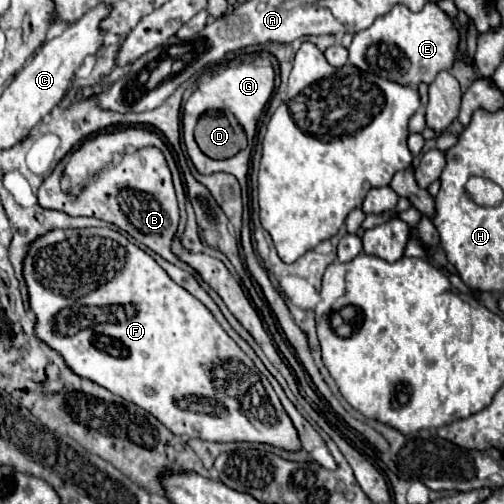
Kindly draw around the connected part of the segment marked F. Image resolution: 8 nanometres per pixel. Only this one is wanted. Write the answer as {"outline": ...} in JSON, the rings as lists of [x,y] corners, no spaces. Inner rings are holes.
{"outline":[[[107,227],[47,231],[29,243],[23,277],[29,291],[29,309],[37,317],[33,335],[53,347],[81,379],[89,379],[143,407],[175,435],[219,443],[253,441],[287,451],[301,449],[297,431],[267,377],[259,373],[201,301],[177,285],[151,255],[129,243],[121,233]]]}

